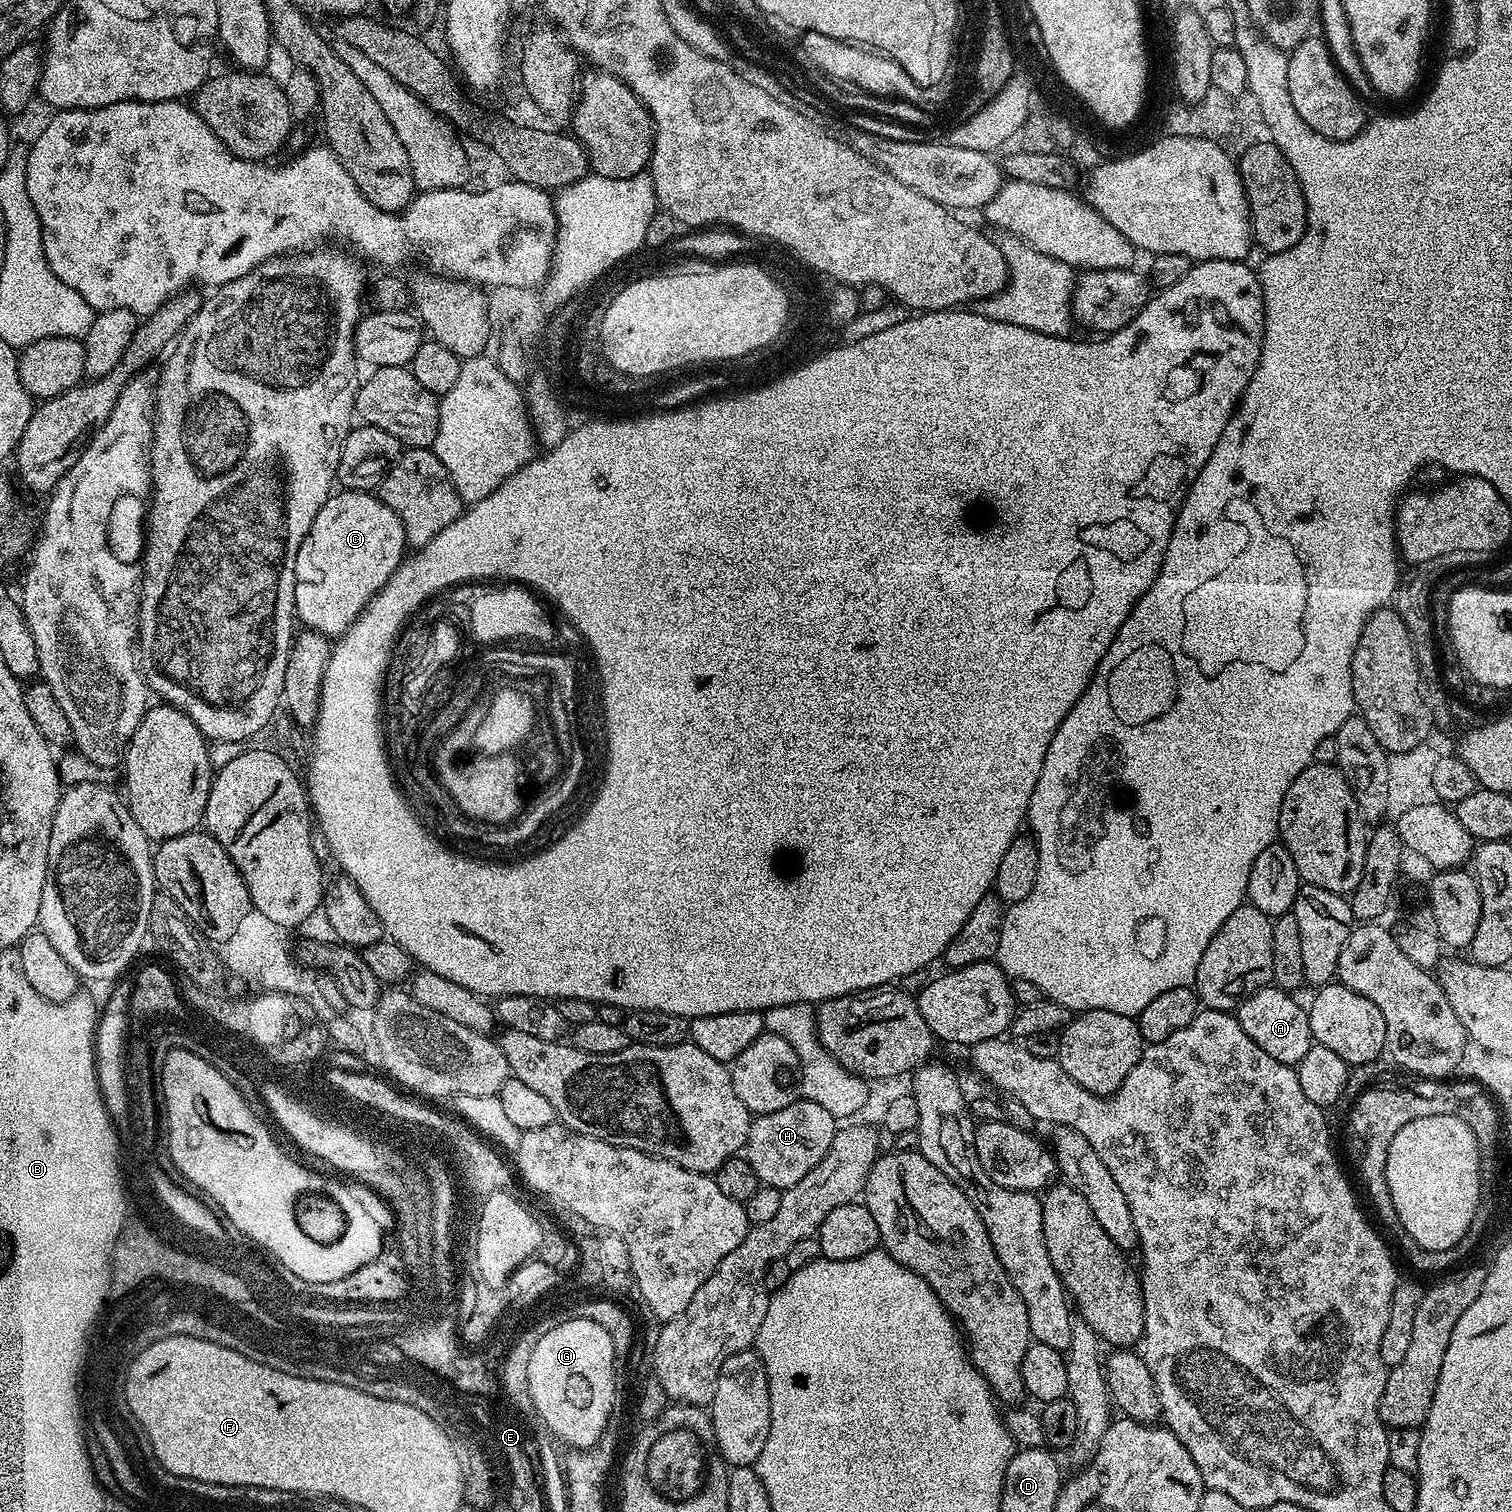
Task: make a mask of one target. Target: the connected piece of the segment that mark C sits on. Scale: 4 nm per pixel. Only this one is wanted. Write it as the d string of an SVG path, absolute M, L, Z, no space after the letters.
M340 490L328 497L328 501L318 510L308 533L304 535L302 546L296 555L296 614L305 629L320 632L327 638L339 638L355 622L360 613L369 607L375 592L383 593L386 585L397 575L404 556L406 541L404 527L382 502L379 495L368 490Z

